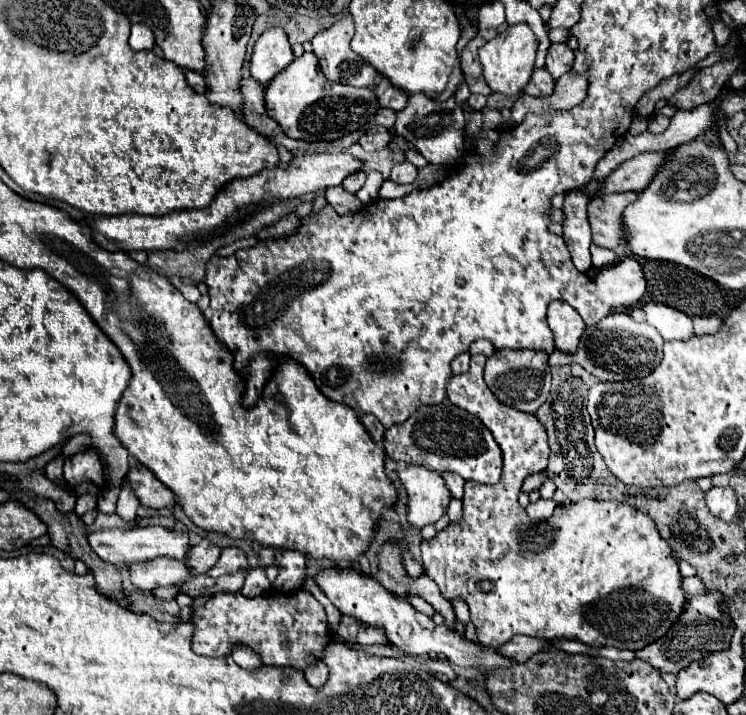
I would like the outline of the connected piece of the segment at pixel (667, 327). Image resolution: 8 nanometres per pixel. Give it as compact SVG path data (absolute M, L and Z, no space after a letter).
M645 304L647 322L659 330L665 340L689 340L694 336L692 318L663 304Z

